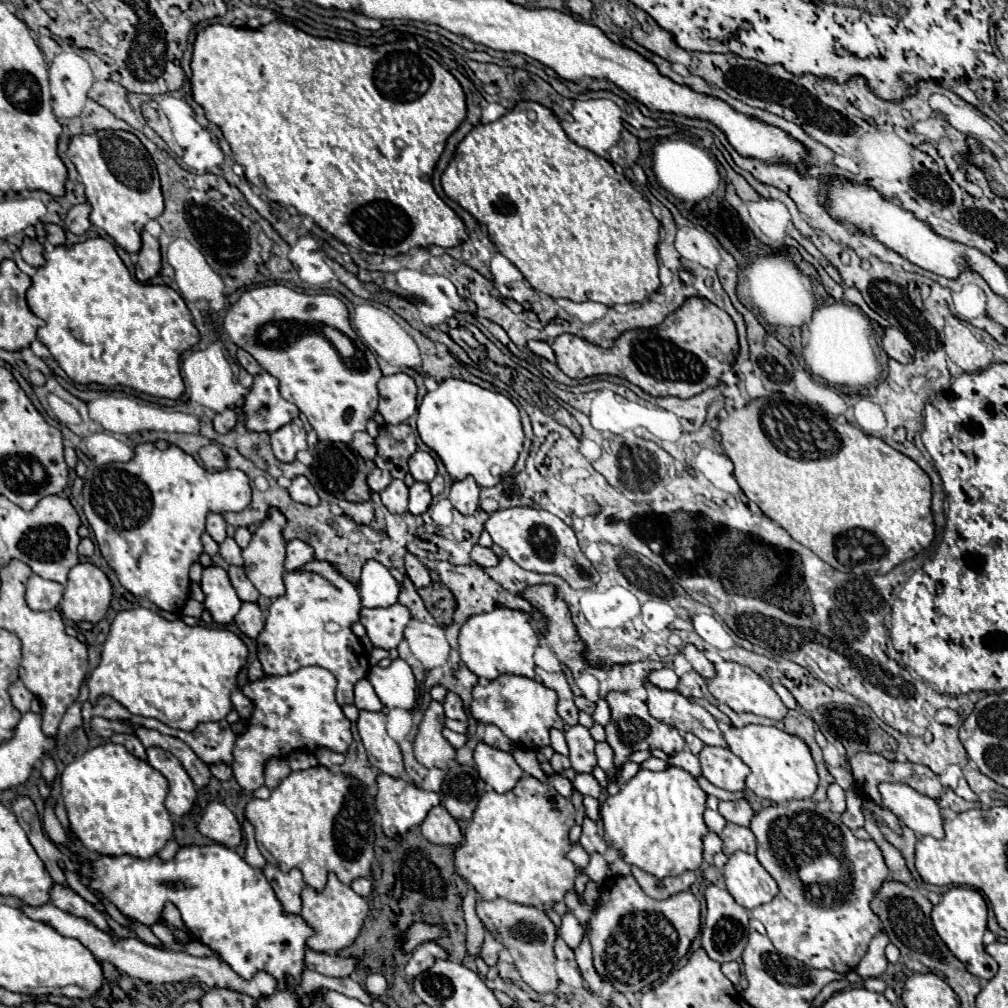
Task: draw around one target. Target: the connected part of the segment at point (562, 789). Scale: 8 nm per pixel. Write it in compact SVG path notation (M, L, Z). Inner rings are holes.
M554 775L554 777L550 779L550 783L552 783L552 785L556 785L558 793L562 793L564 797L572 797L574 787L572 787L572 783L570 783L566 777L562 777L562 775Z

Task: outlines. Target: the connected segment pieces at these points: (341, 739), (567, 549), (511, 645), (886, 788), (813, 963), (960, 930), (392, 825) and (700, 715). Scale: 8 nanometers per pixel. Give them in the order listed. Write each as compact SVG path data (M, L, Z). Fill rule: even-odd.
M318 665L302 667L288 675L266 675L256 681L246 681L242 693L254 703L254 713L248 719L246 733L236 739L232 771L238 785L254 791L264 785L264 767L268 759L286 759L292 751L316 751L320 747L346 755L352 743L350 721L334 697L336 681L328 669Z
M512 507L498 509L484 523L484 529L490 533L492 541L506 551L506 555L520 567L534 573L552 573L570 583L572 589L588 589L600 581L598 571L586 559L578 547L576 533L560 517L532 507Z
M496 607L490 613L472 615L460 629L460 659L466 667L484 679L496 679L504 673L522 675L528 679L536 677L534 671L534 651L538 645L538 635L530 627L530 617L522 611L512 611L508 607Z
M880 783L878 791L882 795L882 805L916 835L932 835L936 839L944 837L940 807L934 799L902 783Z
M792 799L784 805L772 805L760 811L756 815L756 841L756 857L776 879L780 891L770 903L752 909L750 915L762 921L772 945L780 953L814 969L832 969L838 973L854 971L858 961L866 955L868 943L880 931L880 919L870 909L870 899L876 889L880 889L884 879L888 879L888 867L878 845L872 839L862 841L854 837L852 831L840 821L840 815L832 811L820 813L812 799Z
M952 887L946 895L942 895L940 903L934 905L930 919L932 919L934 931L938 933L938 937L946 943L946 947L952 951L956 959L966 963L966 969L972 975L986 979L986 981L996 975L996 961L992 961L988 953L984 953L984 943L982 943L982 935L986 931L988 907L986 907L984 897L976 889Z
M380 773L376 777L376 785L378 785L378 793L374 797L374 807L380 815L380 827L382 827L386 837L404 835L408 829L420 825L432 807L440 805L438 793L422 791L422 789L406 783L404 779L394 779L394 777L388 777L388 775Z
M648 679L644 681L648 699L646 705L650 709L650 715L658 721L676 727L678 731L694 733L698 739L702 739L706 745L726 747L724 737L716 725L716 719L698 703L692 703L678 691L664 691L656 685L652 685Z

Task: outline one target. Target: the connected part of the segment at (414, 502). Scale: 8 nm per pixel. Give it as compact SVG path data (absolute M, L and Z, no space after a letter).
M416 481L410 487L410 505L408 505L408 511L412 515L422 515L424 511L428 511L430 503L432 503L432 493L430 493L428 485Z

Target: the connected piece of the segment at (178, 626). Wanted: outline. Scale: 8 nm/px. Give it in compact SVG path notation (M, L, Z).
M134 607L128 611L120 611L108 631L108 637L102 647L100 663L92 671L88 679L90 689L90 703L96 705L100 695L114 697L120 705L124 705L132 715L142 717L154 717L168 727L182 729L182 731L194 731L198 723L208 721L222 721L232 709L230 693L236 689L238 671L244 667L248 657L248 649L242 643L238 635L234 635L228 629L212 629L204 625L188 627L182 623L182 619L166 621L158 613Z

